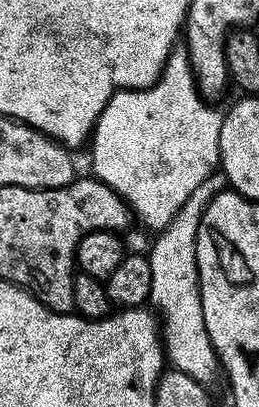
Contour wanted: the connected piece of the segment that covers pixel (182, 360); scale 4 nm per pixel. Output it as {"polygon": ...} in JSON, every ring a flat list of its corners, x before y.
{"polygon":[[190,203,175,211,175,219,156,234,153,246,147,249,151,263,151,295,149,301,161,301,159,324,163,330,163,344,168,364,174,369,191,375,203,386,219,377,217,352,207,335,207,323,203,323,203,303,197,274,197,236,203,219,205,205]]}

